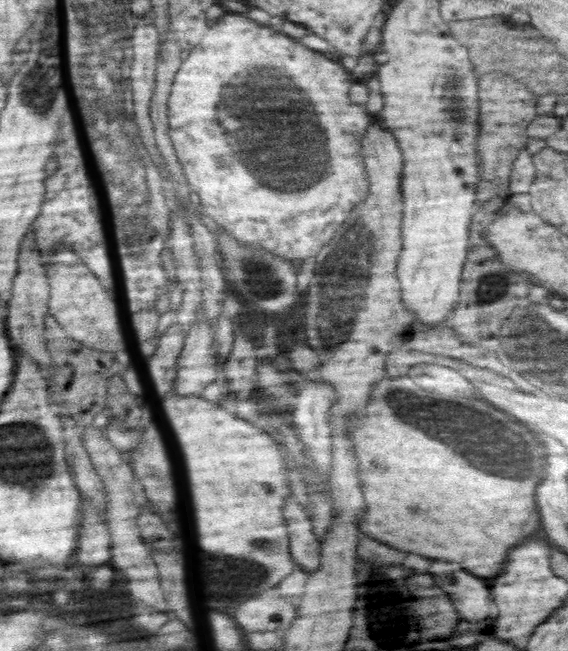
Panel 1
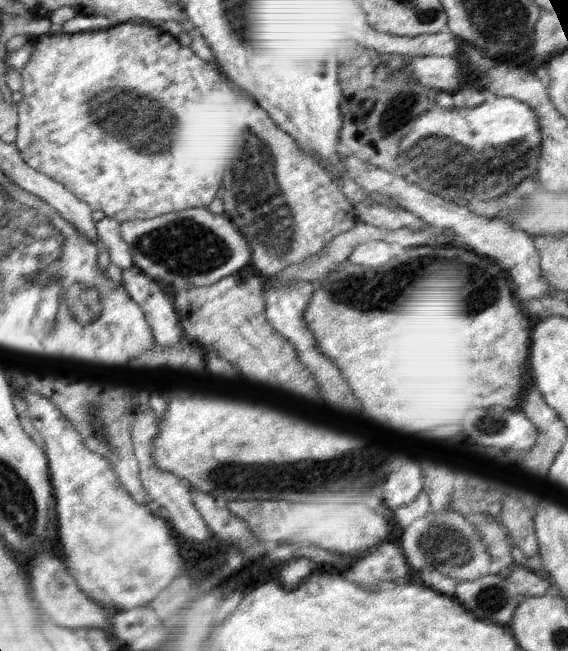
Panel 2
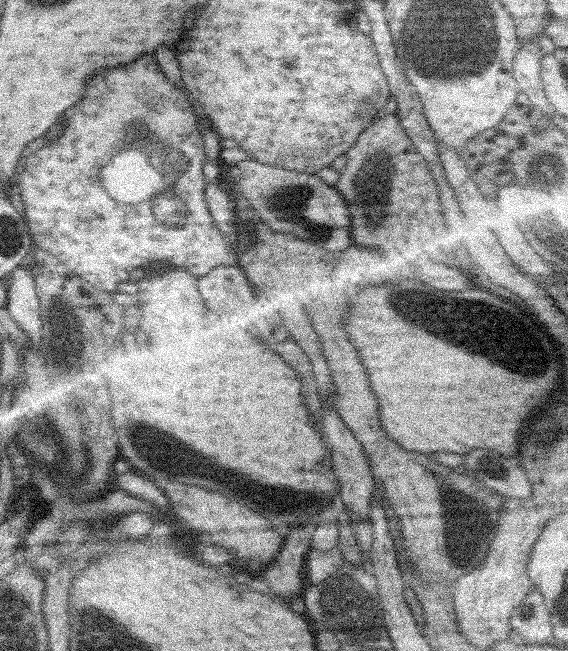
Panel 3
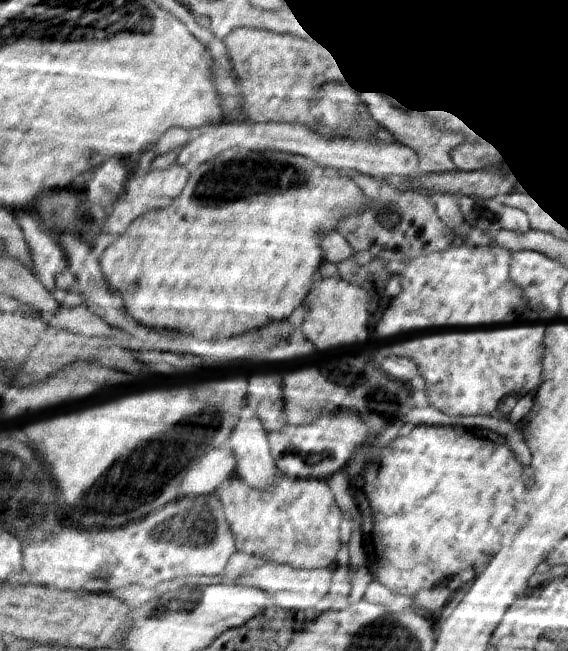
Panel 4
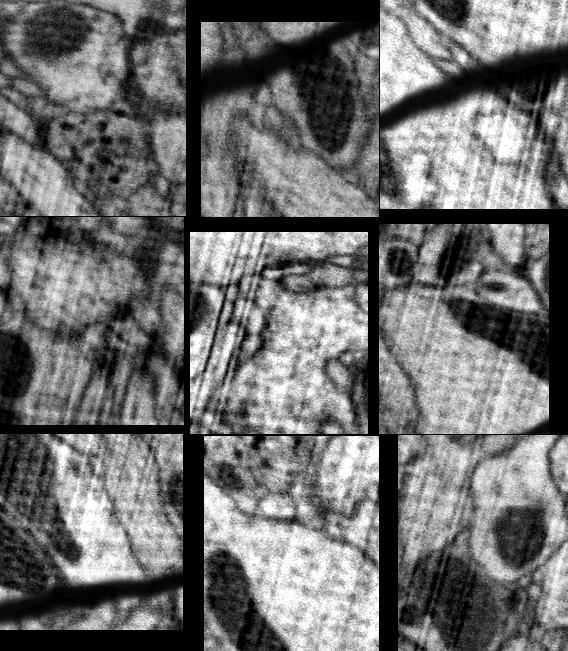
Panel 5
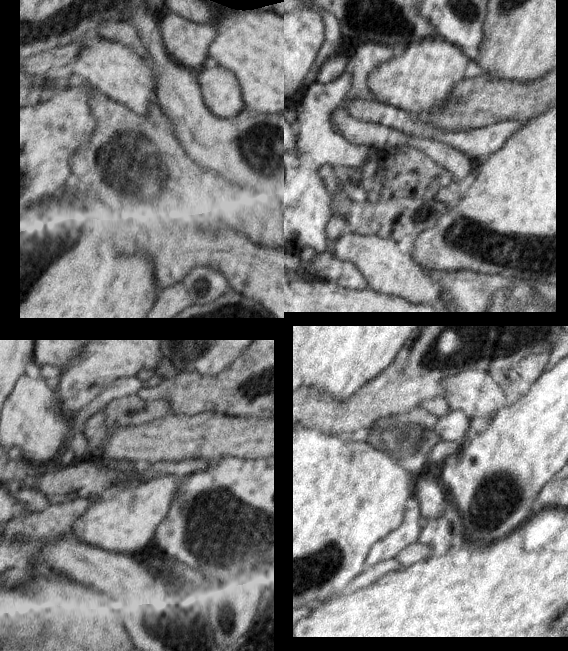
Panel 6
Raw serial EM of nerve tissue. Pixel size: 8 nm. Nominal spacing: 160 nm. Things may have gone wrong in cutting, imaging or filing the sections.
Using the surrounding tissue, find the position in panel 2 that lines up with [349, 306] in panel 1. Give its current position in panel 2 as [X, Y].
[280, 232]

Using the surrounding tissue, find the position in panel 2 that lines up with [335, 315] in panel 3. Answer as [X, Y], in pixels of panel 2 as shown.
[265, 346]

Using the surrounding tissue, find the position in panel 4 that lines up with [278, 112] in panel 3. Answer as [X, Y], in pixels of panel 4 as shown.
[414, 472]

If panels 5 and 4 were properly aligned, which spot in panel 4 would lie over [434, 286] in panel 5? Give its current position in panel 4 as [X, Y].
[260, 388]

